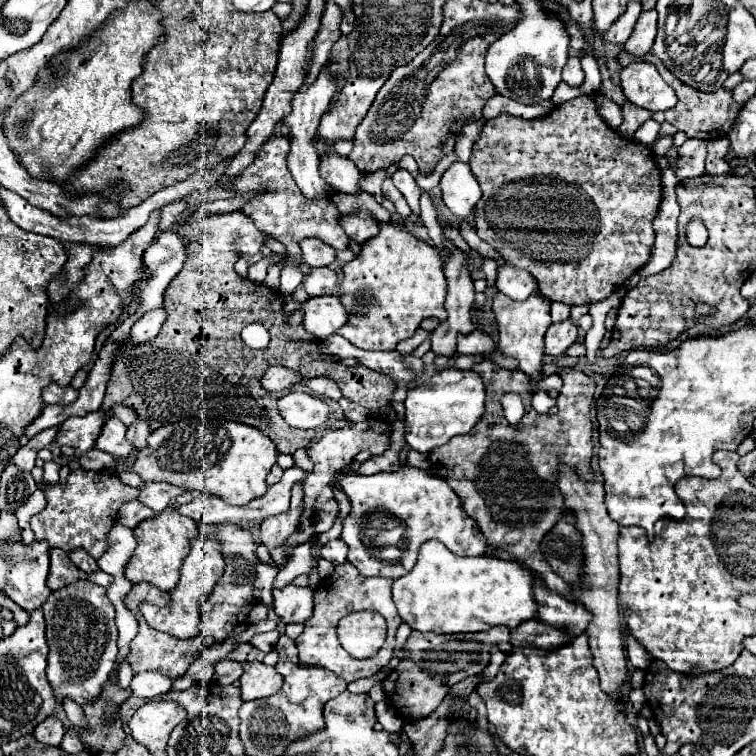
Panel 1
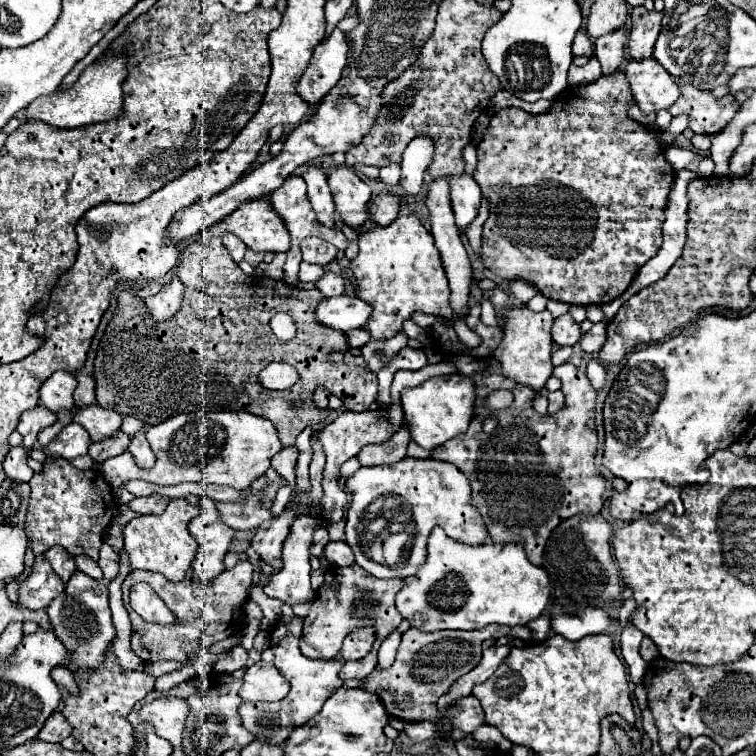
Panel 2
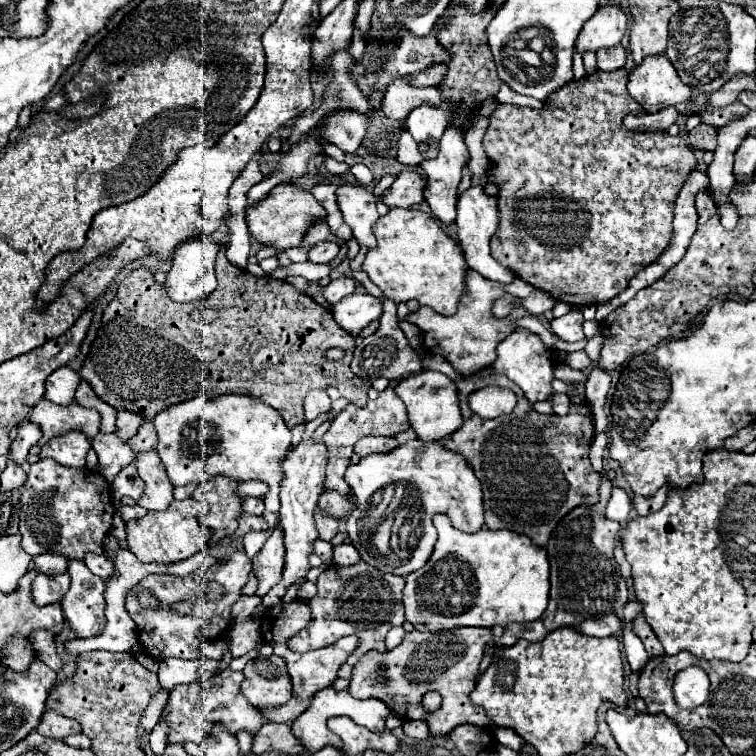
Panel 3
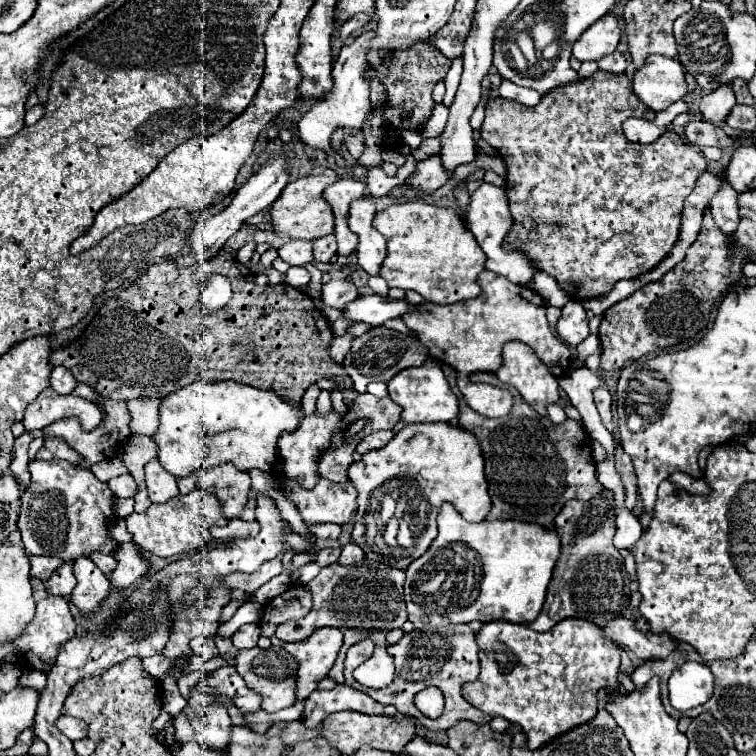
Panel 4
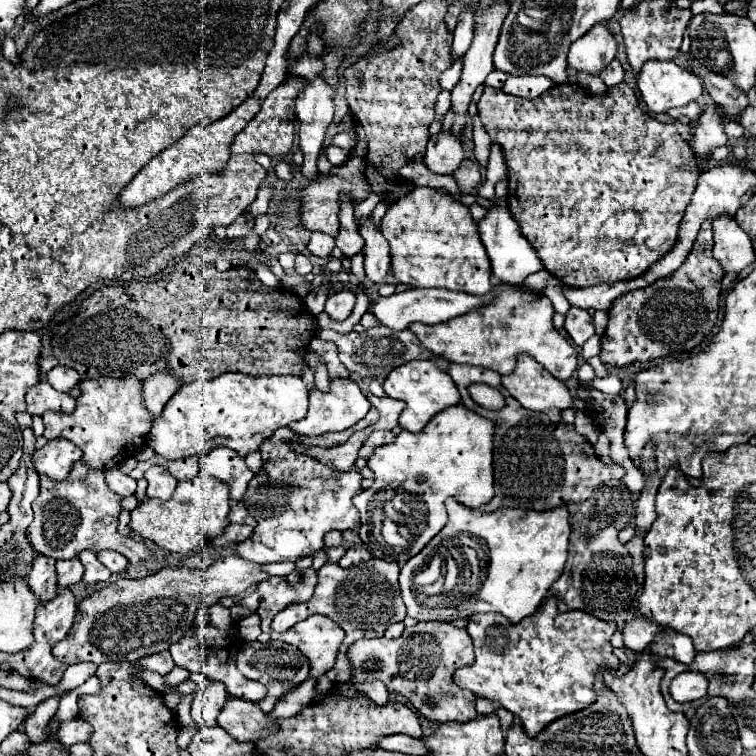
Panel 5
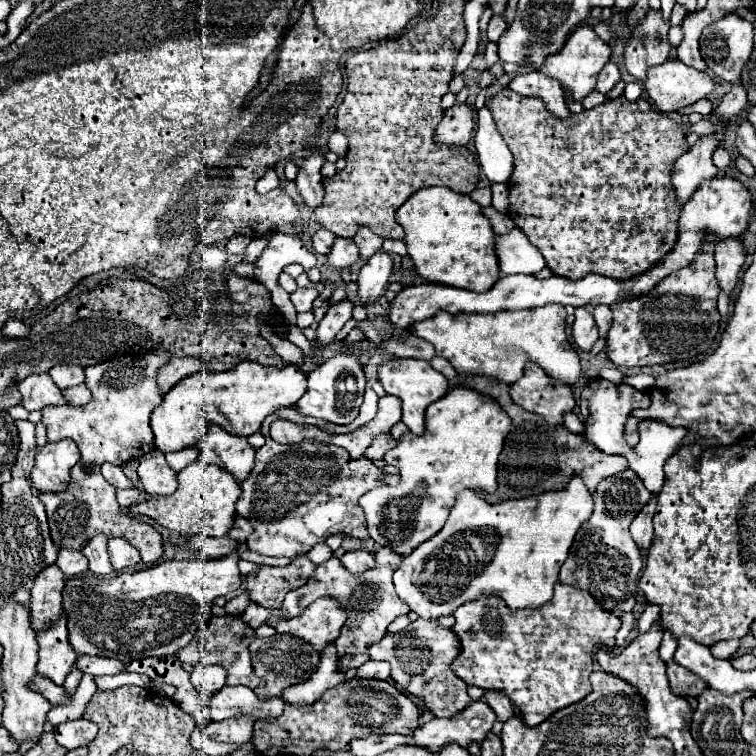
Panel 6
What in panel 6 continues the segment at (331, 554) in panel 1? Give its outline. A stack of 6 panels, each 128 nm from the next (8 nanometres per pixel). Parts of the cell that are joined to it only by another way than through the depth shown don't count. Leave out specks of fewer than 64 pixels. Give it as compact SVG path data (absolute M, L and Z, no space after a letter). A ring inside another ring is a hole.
M350 550L350 552L346 552L346 554L340 558L340 562L342 562L342 566L344 566L346 570L356 572L356 574L370 570L370 568L376 564L376 562L374 562L374 554L368 552L368 550Z

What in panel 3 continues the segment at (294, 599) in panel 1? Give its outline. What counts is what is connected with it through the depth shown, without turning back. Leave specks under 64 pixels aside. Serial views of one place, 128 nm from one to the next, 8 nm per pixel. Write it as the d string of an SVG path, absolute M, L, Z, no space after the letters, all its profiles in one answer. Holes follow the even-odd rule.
M300 442L296 448L288 450L282 468L284 468L284 480L280 484L280 522L284 530L284 546L286 546L286 560L284 560L284 572L282 572L282 582L272 586L268 594L262 598L262 604L270 608L272 604L278 604L282 596L288 592L290 586L300 584L306 580L306 574L310 570L308 558L312 554L312 544L318 538L318 530L314 524L314 506L318 502L318 496L324 490L324 468L328 460L328 450L324 448L322 442L308 444Z

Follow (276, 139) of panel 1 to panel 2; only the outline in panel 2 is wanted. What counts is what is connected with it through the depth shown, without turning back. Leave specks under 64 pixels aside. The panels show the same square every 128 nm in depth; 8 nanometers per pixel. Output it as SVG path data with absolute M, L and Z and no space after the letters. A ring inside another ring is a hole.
M296 174L288 176L286 182L282 184L282 188L274 190L274 192L268 196L268 202L272 204L274 212L278 212L278 216L284 220L284 224L286 224L286 228L288 228L288 232L290 232L290 250L288 250L288 260L286 260L286 264L284 264L284 278L282 278L288 286L296 286L296 284L298 284L300 242L302 242L306 236L320 236L320 238L324 238L326 242L332 242L338 250L346 250L346 246L348 246L346 236L344 236L340 230L336 230L336 228L326 228L326 226L322 226L322 224L316 220L316 214L312 212L312 206L310 206L308 198L306 198L306 184L304 184L304 180L302 180L300 176L296 176Z

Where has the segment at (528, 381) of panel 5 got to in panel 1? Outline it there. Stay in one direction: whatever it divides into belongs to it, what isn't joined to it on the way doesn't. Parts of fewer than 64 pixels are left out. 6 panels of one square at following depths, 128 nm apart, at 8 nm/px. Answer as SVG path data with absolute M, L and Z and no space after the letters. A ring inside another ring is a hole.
M498 292L492 302L492 312L496 316L496 324L498 324L498 332L500 332L500 350L506 356L516 358L520 362L520 370L524 374L538 380L540 370L542 370L542 356L544 356L544 334L546 334L548 326L552 324L550 304L544 302L538 294L532 294L528 300L518 302L518 300L512 300L512 298L504 296L502 292Z

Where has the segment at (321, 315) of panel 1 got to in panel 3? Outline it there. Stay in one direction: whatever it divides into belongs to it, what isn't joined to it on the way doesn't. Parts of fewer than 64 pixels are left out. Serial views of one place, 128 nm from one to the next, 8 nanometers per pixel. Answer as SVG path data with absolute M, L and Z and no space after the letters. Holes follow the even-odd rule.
M354 292L352 296L340 300L340 304L334 304L330 312L340 328L350 332L352 336L358 336L362 328L382 316L382 304L370 294Z

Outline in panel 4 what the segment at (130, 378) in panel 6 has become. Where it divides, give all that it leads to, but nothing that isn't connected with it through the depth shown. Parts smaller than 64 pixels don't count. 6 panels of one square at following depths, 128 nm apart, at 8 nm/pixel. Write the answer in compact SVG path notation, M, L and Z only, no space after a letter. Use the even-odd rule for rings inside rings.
M102 398L102 404L104 404L104 410L106 410L106 418L104 422L94 428L92 432L84 432L80 428L80 422L78 420L60 420L60 422L54 422L50 424L48 428L44 428L44 438L48 436L60 436L64 438L74 450L78 450L82 456L84 456L84 462L80 464L82 468L90 468L92 464L100 462L100 460L106 460L106 458L112 458L122 446L124 446L124 440L130 436L130 430L128 430L128 422L130 422L130 414L128 414L128 408L126 408L126 402L116 402L116 400L108 400L108 398Z

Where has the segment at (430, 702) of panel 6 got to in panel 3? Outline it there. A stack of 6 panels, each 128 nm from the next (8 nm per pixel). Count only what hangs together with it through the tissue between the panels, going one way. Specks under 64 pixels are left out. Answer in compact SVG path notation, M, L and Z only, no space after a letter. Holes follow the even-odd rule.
M456 628L448 632L412 630L398 648L386 654L378 654L376 650L364 654L354 668L348 692L356 698L378 698L404 720L424 720L434 736L448 734L460 724L486 728L490 720L480 706L470 702L470 692L476 686L474 674L478 672L478 664L486 644L492 642L492 636L490 628ZM378 668L384 668L384 672L376 674ZM430 690L436 690L442 696L442 706L436 712L424 712L422 708L422 696Z

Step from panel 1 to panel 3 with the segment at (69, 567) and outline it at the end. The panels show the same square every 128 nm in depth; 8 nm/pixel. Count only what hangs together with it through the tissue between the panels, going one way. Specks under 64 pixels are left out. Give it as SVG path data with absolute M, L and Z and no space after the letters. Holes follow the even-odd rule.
M52 552L34 556L32 564L36 566L38 572L44 572L44 574L64 574L68 570L68 558Z

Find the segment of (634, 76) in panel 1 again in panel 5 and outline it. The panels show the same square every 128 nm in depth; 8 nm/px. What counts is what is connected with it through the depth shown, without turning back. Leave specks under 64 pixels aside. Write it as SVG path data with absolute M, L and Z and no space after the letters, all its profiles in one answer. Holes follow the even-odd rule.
M648 60L638 74L638 90L650 112L668 112L700 98L702 80L672 60Z

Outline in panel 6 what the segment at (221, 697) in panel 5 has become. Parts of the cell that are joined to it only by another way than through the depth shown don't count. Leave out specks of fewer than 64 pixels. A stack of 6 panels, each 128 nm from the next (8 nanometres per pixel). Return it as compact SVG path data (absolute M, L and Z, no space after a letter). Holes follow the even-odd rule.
M194 666L192 672L192 684L202 700L208 700L208 696L214 696L220 688L226 686L226 670L222 666Z

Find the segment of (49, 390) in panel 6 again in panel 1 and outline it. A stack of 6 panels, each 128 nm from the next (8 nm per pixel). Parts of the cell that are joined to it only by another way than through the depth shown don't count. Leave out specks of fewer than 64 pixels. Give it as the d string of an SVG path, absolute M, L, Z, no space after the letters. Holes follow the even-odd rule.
M110 416L102 428L102 434L96 440L96 448L102 452L108 452L112 456L128 456L134 448L126 440L126 426L116 418Z

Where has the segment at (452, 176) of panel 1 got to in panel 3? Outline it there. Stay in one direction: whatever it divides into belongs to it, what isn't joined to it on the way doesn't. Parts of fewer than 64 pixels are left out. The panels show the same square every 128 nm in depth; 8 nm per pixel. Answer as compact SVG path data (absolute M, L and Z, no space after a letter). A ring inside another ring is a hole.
M472 186L468 188L466 192L462 192L458 196L458 216L456 216L456 226L458 226L458 240L460 240L460 246L464 250L464 256L466 256L466 262L472 270L480 272L482 276L486 276L488 280L496 280L496 282L502 282L502 284L510 284L516 280L516 276L504 268L502 264L498 264L492 256L490 256L490 238L492 234L498 230L498 204L496 204L496 198L490 198L484 194L482 186Z

